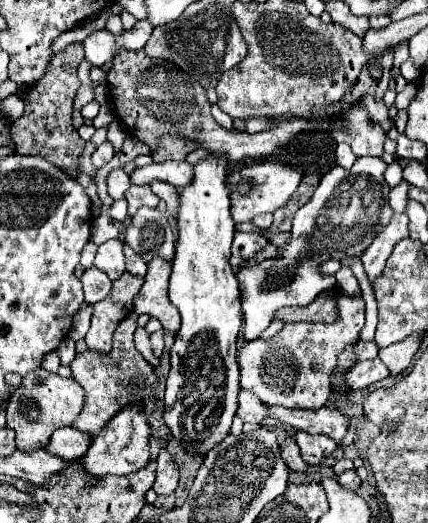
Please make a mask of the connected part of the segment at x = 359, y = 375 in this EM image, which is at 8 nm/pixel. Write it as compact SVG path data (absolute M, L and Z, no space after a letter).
M375 358L375 360L365 360L365 362L357 362L355 364L355 372L347 372L347 384L349 388L353 390L361 390L361 388L367 388L371 386L373 382L379 382L383 378L389 376L389 370L387 366Z

